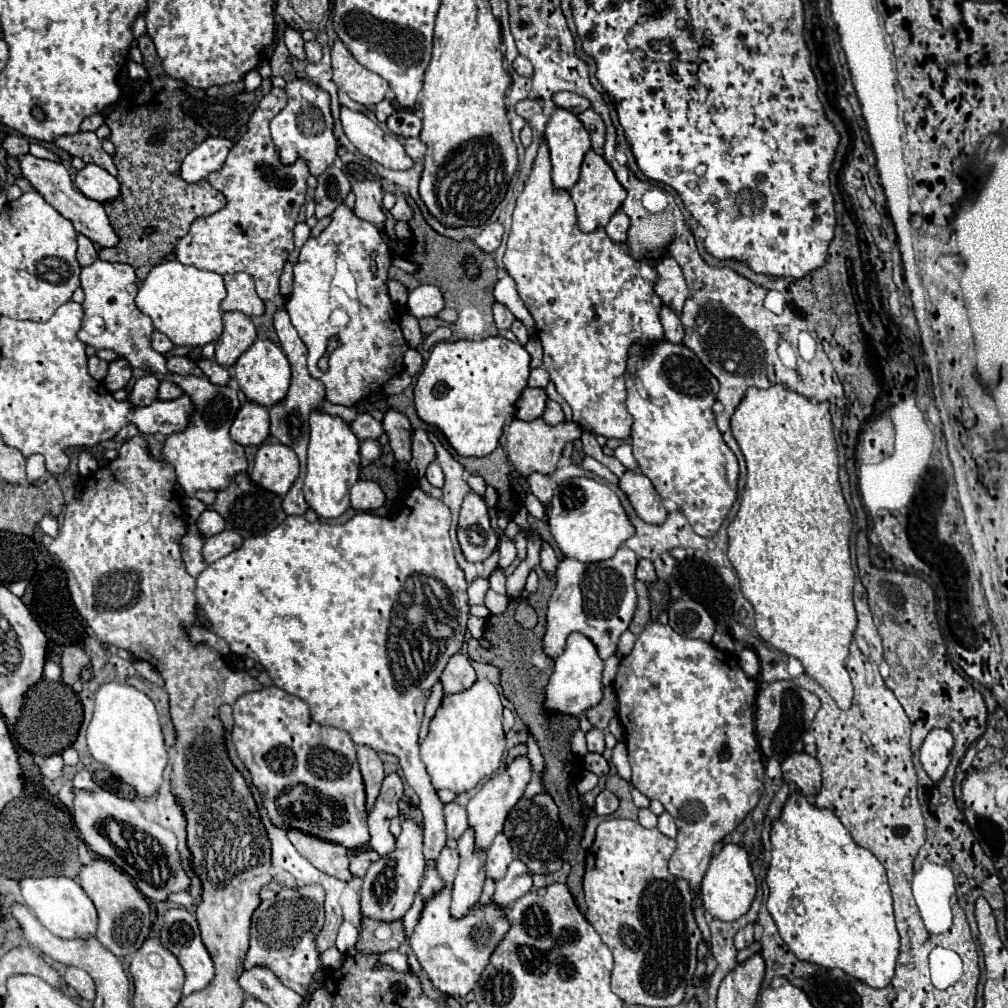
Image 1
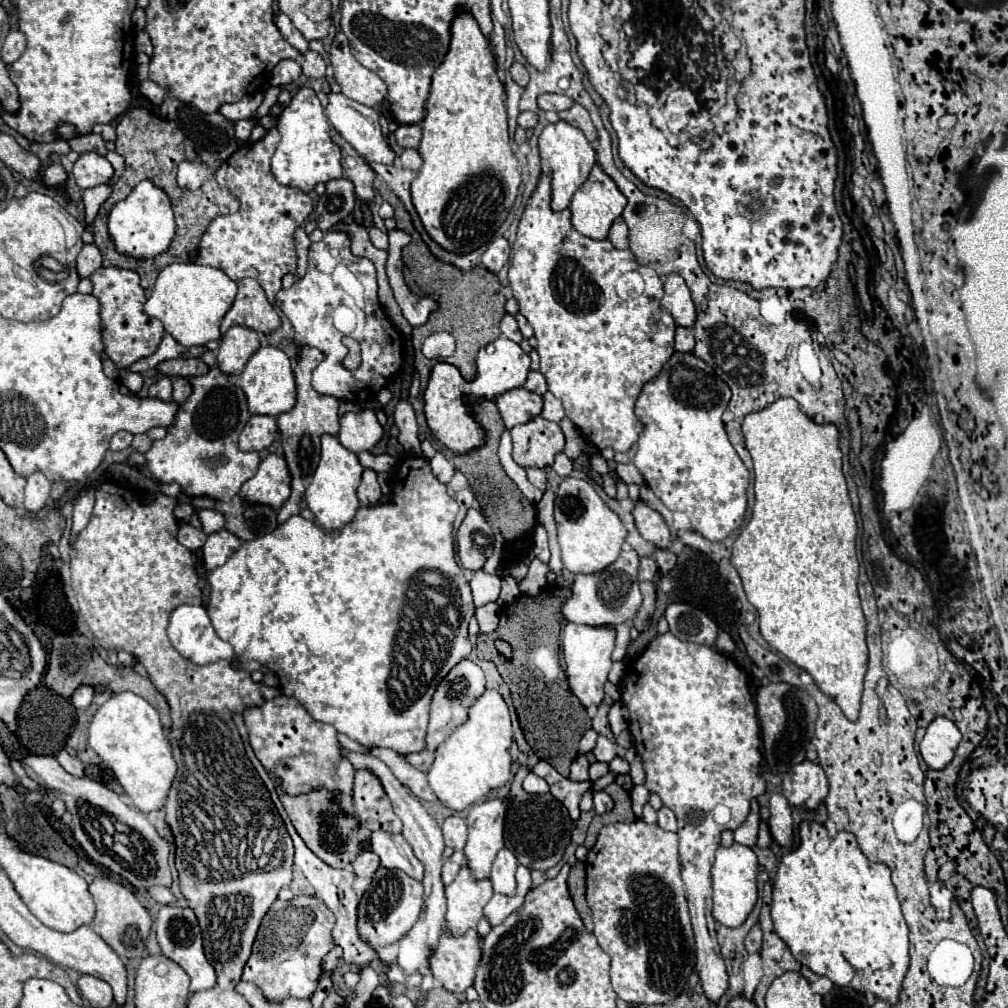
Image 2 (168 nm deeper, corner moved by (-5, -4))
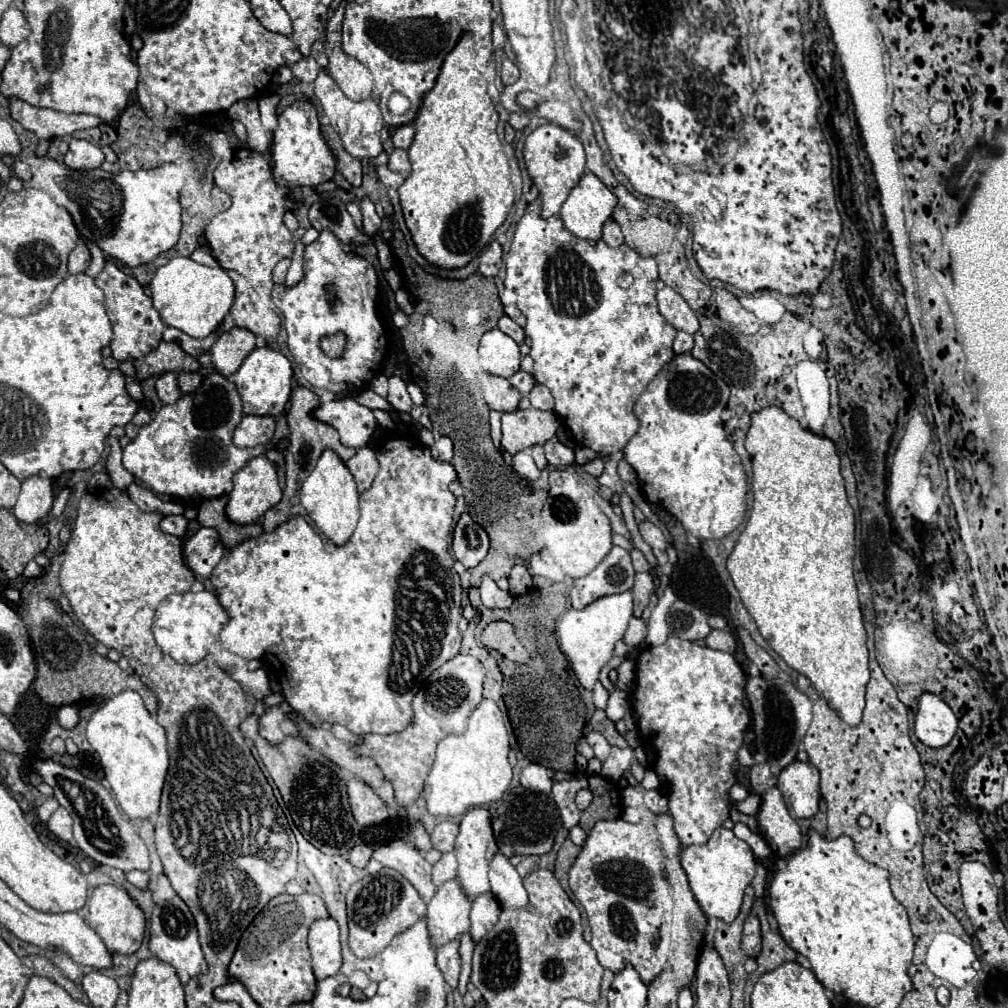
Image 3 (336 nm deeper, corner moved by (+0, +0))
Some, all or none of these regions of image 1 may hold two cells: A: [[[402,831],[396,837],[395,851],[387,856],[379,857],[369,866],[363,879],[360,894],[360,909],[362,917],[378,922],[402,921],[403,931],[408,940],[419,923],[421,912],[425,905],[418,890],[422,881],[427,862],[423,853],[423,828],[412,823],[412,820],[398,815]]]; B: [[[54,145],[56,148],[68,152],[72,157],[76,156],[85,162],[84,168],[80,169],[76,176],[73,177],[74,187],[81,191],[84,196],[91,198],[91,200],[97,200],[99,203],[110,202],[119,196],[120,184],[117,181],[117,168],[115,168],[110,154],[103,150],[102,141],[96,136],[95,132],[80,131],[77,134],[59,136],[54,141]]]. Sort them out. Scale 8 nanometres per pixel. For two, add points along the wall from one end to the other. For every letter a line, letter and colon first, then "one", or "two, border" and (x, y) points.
A: two, border (418, 893), (402, 916), (402, 920)
B: two, border (85, 163), (96, 163), (116, 177)

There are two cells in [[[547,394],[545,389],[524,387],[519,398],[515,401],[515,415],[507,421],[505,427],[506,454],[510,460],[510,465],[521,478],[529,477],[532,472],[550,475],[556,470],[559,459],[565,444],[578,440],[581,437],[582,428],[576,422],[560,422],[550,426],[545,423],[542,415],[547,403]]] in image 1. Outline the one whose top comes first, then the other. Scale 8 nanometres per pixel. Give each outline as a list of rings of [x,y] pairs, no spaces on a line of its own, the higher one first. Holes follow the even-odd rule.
[[[524,387],[519,398],[515,401],[513,418],[531,421],[542,417],[547,399],[545,389]]]
[[[542,417],[535,418],[531,421],[523,421],[510,418],[505,427],[506,437],[506,454],[510,460],[510,465],[521,478],[529,477],[532,472],[540,472],[540,474],[550,475],[556,470],[559,459],[565,444],[578,440],[581,437],[582,428],[576,422],[560,422],[550,426],[545,423]]]

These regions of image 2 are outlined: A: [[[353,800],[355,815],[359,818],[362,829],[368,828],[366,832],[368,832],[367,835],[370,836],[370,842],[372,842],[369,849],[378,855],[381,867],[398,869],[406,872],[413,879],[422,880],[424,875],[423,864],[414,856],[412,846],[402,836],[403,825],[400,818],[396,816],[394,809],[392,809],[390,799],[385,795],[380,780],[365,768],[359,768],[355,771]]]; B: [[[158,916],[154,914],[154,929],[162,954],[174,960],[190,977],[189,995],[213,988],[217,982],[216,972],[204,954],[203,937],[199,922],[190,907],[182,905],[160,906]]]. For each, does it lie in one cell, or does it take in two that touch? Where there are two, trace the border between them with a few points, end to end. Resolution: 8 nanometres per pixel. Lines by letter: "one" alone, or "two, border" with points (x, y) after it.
A: two, border (368, 832), (371, 830), (384, 830), (400, 833)
B: one

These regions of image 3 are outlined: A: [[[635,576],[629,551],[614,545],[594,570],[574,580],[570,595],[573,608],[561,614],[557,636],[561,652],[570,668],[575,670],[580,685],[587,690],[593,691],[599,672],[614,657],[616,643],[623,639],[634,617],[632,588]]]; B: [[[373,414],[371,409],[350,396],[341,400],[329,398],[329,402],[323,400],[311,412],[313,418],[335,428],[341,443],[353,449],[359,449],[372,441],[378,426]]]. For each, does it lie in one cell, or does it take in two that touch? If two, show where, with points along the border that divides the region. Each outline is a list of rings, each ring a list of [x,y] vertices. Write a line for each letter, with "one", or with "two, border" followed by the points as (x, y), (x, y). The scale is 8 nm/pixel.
A: two, border (631, 591), (626, 589), (619, 593), (601, 595), (583, 607), (573, 608)
B: one

